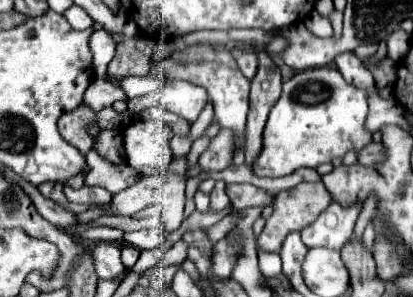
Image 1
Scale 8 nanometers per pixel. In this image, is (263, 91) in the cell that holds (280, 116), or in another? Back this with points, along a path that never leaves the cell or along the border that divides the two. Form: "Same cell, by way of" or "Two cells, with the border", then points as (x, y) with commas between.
Two cells, with the border (252, 168), (260, 152), (263, 150), (265, 125), (273, 105), (277, 103), (281, 96), (282, 83)

